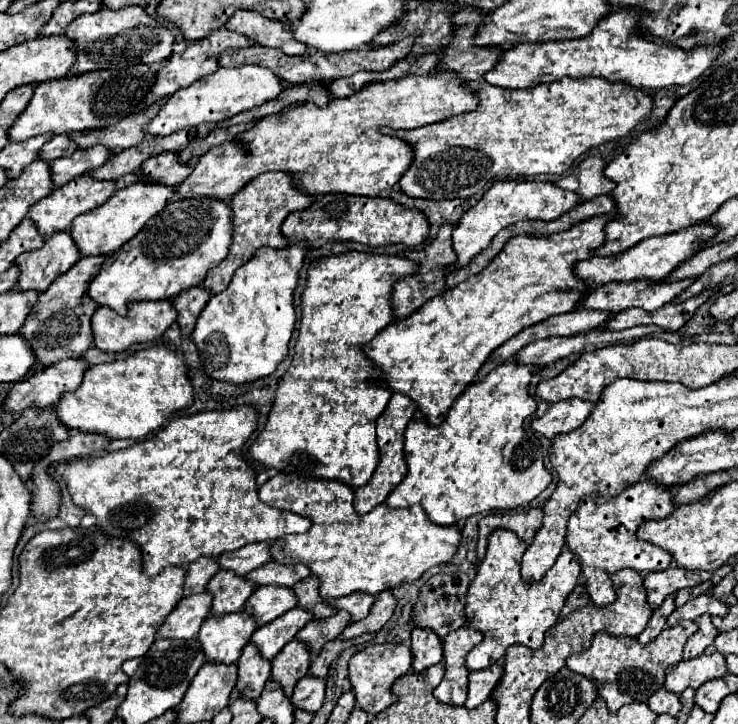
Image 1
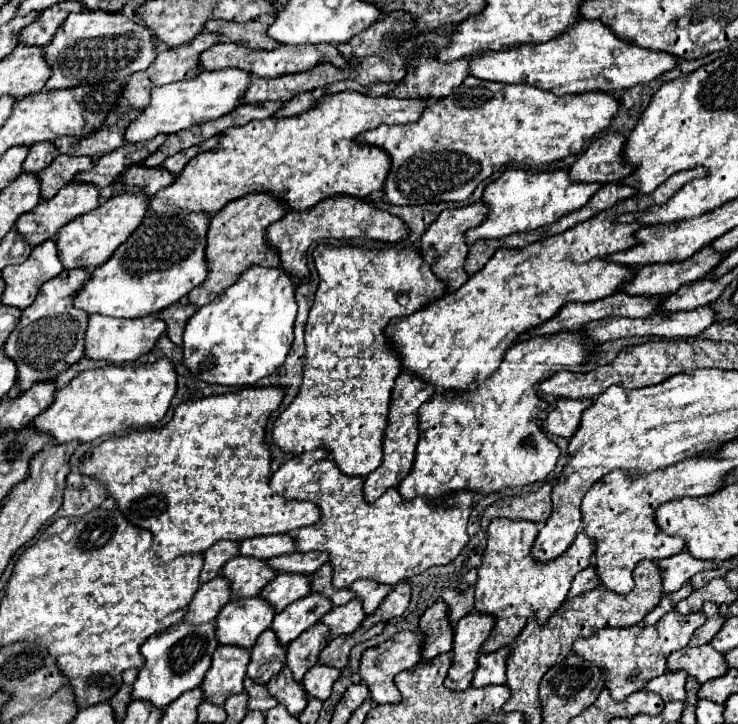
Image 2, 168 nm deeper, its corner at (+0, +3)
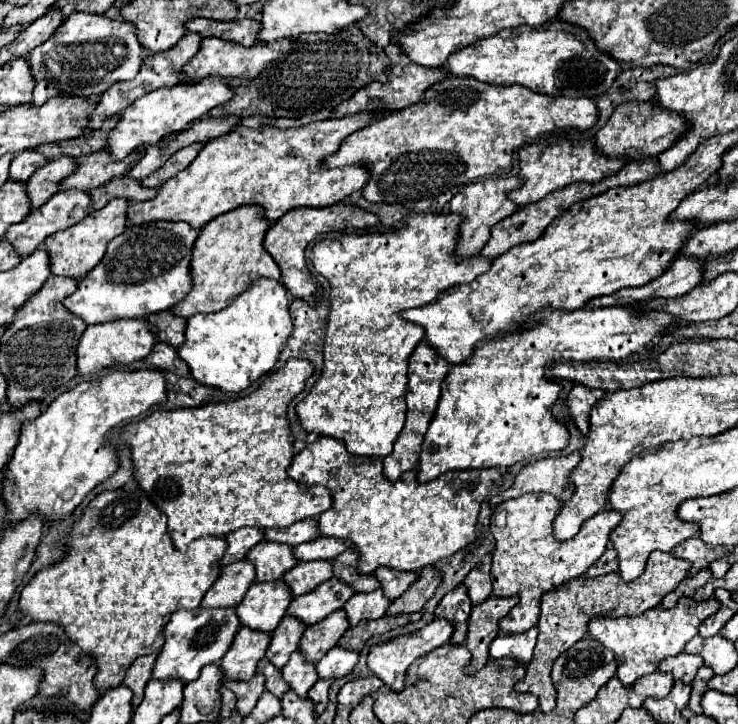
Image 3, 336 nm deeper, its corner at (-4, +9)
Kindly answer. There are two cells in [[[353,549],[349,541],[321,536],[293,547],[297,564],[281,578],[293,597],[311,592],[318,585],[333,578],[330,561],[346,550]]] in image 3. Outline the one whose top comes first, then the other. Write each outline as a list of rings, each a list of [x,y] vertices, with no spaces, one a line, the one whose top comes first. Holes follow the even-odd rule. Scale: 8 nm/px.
[[[320,535],[320,537],[314,538],[312,541],[297,544],[297,546],[293,547],[292,552],[296,561],[313,563],[316,560],[330,562],[349,549],[353,549],[353,545],[349,541]]]
[[[316,560],[313,563],[297,561],[297,564],[281,578],[287,585],[293,597],[311,592],[318,585],[333,578],[332,563]]]

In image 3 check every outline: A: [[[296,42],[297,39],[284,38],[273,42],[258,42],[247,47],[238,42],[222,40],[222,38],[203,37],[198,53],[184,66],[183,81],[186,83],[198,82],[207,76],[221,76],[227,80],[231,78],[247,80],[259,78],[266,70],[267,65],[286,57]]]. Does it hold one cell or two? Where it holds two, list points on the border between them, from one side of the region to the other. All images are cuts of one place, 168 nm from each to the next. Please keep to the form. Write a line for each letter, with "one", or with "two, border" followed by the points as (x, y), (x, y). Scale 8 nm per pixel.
A: one

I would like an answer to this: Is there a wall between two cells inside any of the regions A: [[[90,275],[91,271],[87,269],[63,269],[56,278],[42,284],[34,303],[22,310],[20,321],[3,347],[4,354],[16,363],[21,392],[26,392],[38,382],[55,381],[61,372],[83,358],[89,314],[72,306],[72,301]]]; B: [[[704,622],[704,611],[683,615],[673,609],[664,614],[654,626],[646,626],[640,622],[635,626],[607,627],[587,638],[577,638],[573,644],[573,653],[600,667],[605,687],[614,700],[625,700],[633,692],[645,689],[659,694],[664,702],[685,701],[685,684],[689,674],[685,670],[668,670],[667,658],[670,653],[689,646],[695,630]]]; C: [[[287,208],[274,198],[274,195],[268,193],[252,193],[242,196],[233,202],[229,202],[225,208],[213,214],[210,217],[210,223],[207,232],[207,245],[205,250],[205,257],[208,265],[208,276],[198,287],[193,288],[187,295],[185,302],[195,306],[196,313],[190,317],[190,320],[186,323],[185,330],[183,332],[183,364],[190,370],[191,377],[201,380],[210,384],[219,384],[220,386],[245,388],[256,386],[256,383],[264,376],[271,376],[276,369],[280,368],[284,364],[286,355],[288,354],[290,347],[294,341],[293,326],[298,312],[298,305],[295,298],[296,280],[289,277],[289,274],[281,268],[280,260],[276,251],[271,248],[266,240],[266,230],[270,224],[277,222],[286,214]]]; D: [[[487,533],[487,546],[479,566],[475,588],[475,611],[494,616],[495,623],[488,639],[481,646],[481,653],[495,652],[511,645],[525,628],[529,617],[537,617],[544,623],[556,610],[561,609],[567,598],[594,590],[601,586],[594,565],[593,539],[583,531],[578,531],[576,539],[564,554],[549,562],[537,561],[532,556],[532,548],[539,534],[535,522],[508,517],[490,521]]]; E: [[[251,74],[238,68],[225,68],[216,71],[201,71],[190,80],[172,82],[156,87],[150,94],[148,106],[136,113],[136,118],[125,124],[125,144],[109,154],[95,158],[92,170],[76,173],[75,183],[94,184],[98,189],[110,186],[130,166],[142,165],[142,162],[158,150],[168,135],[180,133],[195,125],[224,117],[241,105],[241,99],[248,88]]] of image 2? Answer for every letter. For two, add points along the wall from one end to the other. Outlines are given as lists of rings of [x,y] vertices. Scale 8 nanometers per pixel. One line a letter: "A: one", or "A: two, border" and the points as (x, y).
A: one
B: two, border (668, 670), (651, 679), (645, 685), (645, 688)
C: two, border (280, 267), (265, 267), (253, 264), (232, 285), (208, 303), (196, 309)
D: two, border (593, 564), (584, 567), (575, 575), (569, 587), (567, 597)
E: two, border (166, 137), (163, 134), (158, 134), (144, 141), (125, 143)

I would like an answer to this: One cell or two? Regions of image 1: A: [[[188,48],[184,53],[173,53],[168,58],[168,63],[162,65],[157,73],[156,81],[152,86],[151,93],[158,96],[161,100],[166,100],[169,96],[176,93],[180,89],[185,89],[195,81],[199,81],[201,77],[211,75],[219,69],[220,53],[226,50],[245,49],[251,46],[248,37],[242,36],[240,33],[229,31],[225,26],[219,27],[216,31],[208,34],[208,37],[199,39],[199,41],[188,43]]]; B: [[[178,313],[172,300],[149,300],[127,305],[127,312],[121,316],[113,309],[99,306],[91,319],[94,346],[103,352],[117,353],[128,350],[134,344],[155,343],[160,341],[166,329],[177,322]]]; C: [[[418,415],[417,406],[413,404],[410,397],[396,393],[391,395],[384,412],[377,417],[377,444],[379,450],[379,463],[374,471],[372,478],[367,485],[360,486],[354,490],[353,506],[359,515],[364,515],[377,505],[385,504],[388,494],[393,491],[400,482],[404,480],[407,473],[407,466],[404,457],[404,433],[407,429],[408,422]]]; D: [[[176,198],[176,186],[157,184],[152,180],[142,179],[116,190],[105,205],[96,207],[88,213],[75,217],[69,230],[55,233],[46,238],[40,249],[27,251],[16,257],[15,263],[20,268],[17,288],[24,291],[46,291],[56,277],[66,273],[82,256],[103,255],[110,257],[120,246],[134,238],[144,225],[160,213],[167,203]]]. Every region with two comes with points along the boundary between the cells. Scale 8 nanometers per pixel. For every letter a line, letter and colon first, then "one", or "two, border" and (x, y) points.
A: one
B: one
C: one
D: two, border (69, 229), (71, 239), (83, 255)

